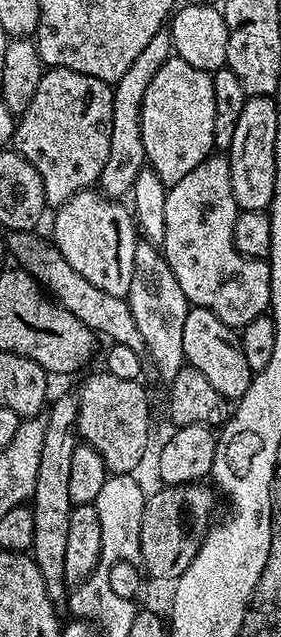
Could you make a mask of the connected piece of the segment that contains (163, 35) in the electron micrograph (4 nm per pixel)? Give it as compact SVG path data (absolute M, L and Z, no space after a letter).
M161 30L150 38L150 42L143 48L142 54L134 58L130 70L122 74L122 78L116 81L112 88L112 125L110 126L110 154L106 158L106 166L102 166L102 174L98 181L99 191L109 198L124 198L131 193L135 179L139 172L146 166L144 159L144 147L142 146L142 126L140 115L142 114L142 98L146 98L146 86L154 74L158 74L158 66L166 62L174 55L171 35Z

